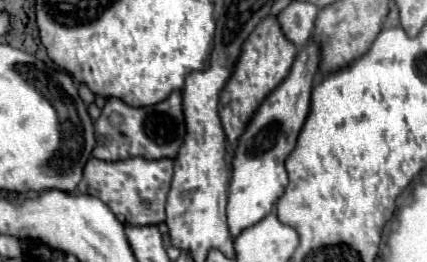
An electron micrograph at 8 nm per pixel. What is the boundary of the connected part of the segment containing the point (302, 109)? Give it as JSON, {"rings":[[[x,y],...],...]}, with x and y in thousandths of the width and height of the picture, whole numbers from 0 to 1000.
{"rings":[[[724,156],[691,218],[691,240],[667,294],[667,309],[611,393],[593,454],[583,462],[574,508],[560,531],[546,607],[546,668],[536,714],[529,790],[532,855],[541,905],[550,912],[569,874],[611,844],[639,790],[639,775],[663,744],[672,706],[667,607],[691,569],[700,500],[724,439],[728,401],[728,324],[747,271],[752,172]]]}

